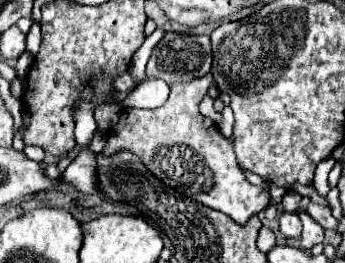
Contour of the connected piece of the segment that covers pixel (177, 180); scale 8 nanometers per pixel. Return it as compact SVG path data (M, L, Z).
M211 73L189 83L175 83L171 85L171 95L165 105L153 111L123 111L119 123L109 131L107 145L101 153L109 157L117 151L133 151L133 155L137 155L141 163L145 163L145 167L165 185L175 187L175 191L189 199L229 215L237 223L245 223L251 215L267 209L271 197L267 189L255 187L245 179L235 159L233 141L225 139L217 131L215 123L199 113L197 105L209 91L211 83Z

